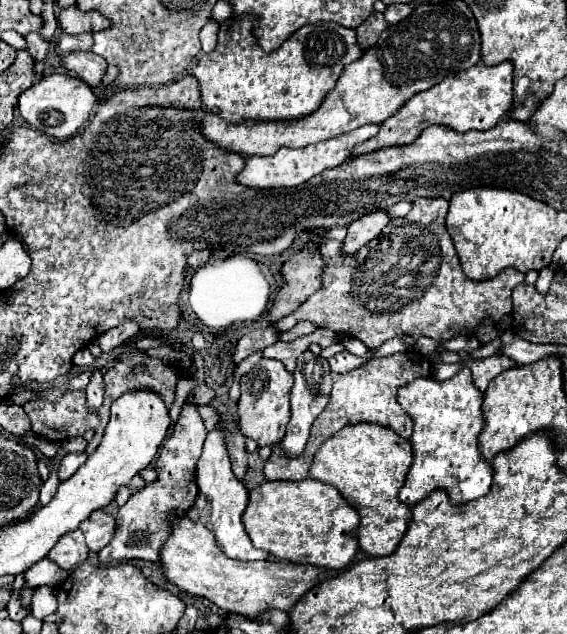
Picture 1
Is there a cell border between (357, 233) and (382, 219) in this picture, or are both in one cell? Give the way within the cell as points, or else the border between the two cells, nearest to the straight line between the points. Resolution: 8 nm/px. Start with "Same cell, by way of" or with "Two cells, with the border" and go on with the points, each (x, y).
Same cell, by way of (362, 231)

